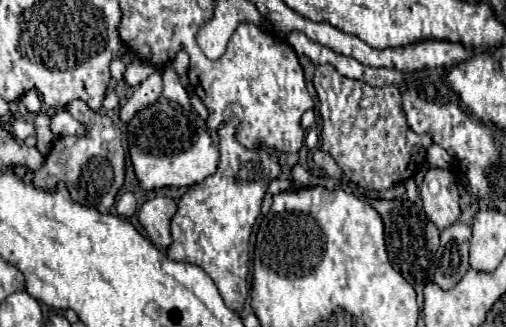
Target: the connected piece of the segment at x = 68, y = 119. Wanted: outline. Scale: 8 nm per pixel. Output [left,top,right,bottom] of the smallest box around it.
[50,111,84,137]

